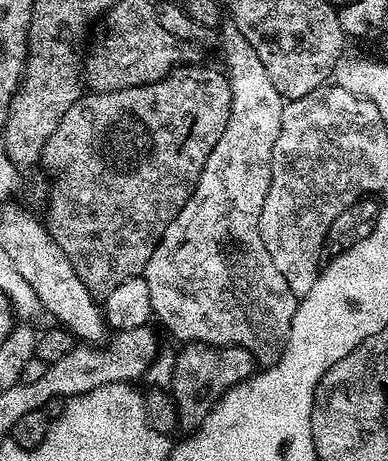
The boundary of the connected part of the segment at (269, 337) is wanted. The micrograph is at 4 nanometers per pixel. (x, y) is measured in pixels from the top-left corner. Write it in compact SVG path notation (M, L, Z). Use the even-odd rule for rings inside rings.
M228 26L224 32L224 64L232 101L230 102L230 122L226 130L222 130L222 138L218 138L218 146L210 150L210 158L206 158L206 166L196 183L196 189L192 197L182 206L182 210L169 222L164 231L164 236L158 242L154 254L150 254L150 262L146 262L142 273L146 286L150 286L150 306L152 315L158 321L168 327L168 332L179 342L195 342L197 344L210 344L218 348L245 348L261 365L267 366L276 363L280 355L284 353L284 347L290 334L290 326L294 322L298 297L286 286L286 278L274 266L274 258L270 258L270 250L266 250L266 242L262 242L260 233L260 219L262 218L262 202L266 202L266 194L270 190L270 178L272 177L272 159L274 158L274 142L278 142L278 134L282 130L282 110L285 106L285 99L274 90L270 78L266 74L266 66L254 54L254 48L242 38L237 28Z

